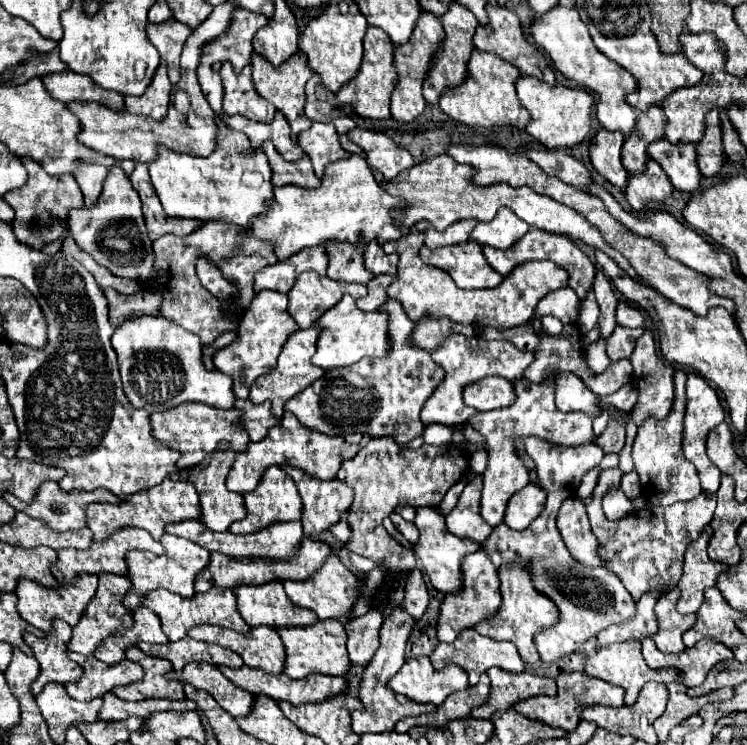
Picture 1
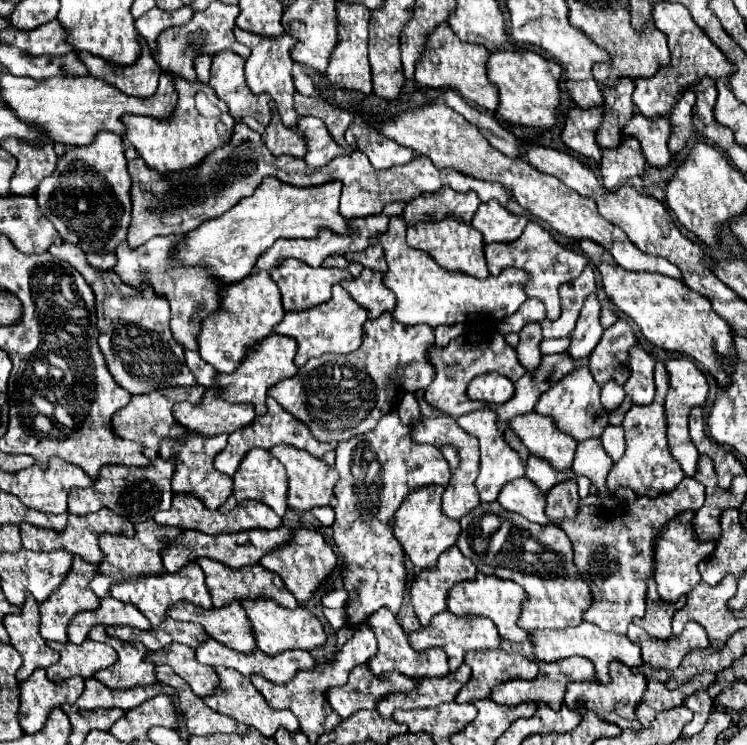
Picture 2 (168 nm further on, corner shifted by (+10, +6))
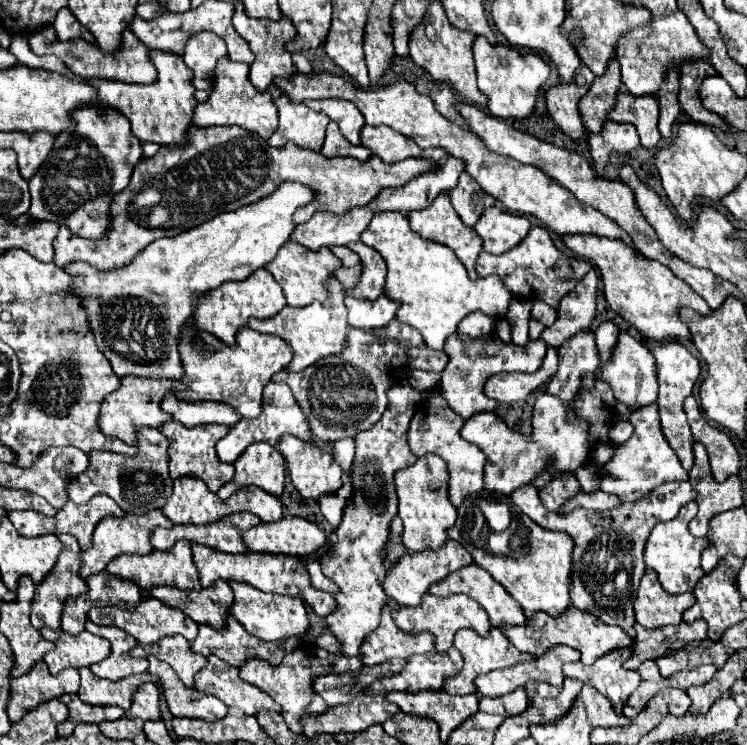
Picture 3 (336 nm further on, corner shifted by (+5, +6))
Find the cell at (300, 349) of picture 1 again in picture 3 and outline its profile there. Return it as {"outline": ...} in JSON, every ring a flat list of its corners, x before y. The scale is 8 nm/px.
{"outline":[[187,326,181,330,181,356,187,384,187,392,183,398,187,400,215,400,223,404,231,404,243,418,257,418,263,412,263,388,271,382,271,376,285,370,293,360,291,346,279,336,261,334,251,328,243,328,239,332,237,348,223,348,215,336,207,336,207,332,199,332,191,326,191,340,187,340]]}

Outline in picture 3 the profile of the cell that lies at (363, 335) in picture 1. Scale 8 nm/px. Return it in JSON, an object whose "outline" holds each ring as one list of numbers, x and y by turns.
{"outline":[[331,280,331,284,327,284,327,288,331,292,331,298,327,298,323,304,313,302,303,308,285,306,283,312,279,312,279,316,271,318,271,320,251,320,251,324,247,324,249,328,253,328,257,332,275,334,291,344,291,348,295,352,291,364,287,366,287,370,291,370,291,372,301,372,303,368,315,364,317,360,339,354,339,352,343,352,343,348,347,348,349,322,347,322,347,308,343,304,345,288,339,284,339,280]]}

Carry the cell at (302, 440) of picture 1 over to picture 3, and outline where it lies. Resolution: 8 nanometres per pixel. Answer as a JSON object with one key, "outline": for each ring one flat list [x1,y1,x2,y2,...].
{"outline":[[269,382,265,392,263,392,263,416,257,416,253,420,241,420,235,428,231,428,229,434,223,440,219,440,217,456,219,456,221,462,233,464,245,452,245,448,249,444,269,442,271,446,275,446,283,434,291,434,291,436,297,436,297,438,301,438,305,442,313,442,313,434,311,434,311,428,307,424,307,416,303,414,299,404,293,400,293,394,287,388,287,384]]}

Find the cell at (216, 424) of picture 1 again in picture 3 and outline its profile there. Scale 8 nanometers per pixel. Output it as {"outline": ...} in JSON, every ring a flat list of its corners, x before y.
{"outline":[[139,376,121,378,121,388,111,392,111,396,103,400,99,428,105,436,113,436,129,446,137,446,137,434,141,428,161,428,161,424,173,420,171,414,161,410,163,396,169,392,183,392,183,390,187,390,187,386,179,380,151,380]]}

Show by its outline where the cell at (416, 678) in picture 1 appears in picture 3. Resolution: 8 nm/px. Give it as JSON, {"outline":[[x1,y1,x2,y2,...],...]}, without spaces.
{"outline":[[389,600,387,608,383,608,383,620,375,628,375,632,367,634,367,640,363,640,361,656,365,666,375,666,391,660,393,656,415,656,415,654,433,654,435,652,435,636,431,632,423,632,419,636,407,636,393,624,393,610,397,610,397,604]]}

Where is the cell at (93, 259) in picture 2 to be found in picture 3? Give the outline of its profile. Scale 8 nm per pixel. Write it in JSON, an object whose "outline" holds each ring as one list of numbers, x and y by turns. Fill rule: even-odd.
{"outline":[[235,126,191,128,191,144,179,150,181,152,159,148,153,158,139,160,133,170,131,184,119,192,115,204,111,204,111,212,115,212,115,226,111,228,111,236,107,236,107,240,83,240,71,236,71,232,61,226,59,236,55,238,55,264,65,266,67,262,81,260,103,272,123,268,131,264,131,260,153,240,177,236,221,212,231,212,265,198,285,180,305,184,319,194,309,206,295,212,295,224,303,224,315,212,333,212,335,216,341,216,353,208,367,206,383,188,401,188,411,178,441,168,439,162,423,158,383,164,377,156,371,156,367,162,359,162,355,158,325,158,319,152,305,150,295,144,271,148,259,134],[151,184,159,184,159,188,167,192,167,200,161,200,161,204,151,210,133,210,135,196,145,188,151,188]]}

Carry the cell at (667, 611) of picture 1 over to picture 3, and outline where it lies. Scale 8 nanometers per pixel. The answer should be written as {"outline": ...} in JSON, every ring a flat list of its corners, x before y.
{"outline":[[647,570,641,578,637,600,635,600,635,618,641,626,655,630,663,626,681,624,681,612,695,604,693,592,667,594,659,584,655,572]]}

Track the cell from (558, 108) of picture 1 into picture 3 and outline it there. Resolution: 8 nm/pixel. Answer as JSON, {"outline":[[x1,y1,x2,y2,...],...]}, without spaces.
{"outline":[[483,36,475,38,473,44,475,66,477,66,477,84,489,96,489,112,497,118,523,120,535,112,539,90,545,86,551,66,545,58,535,52,507,48,503,44,489,44]]}

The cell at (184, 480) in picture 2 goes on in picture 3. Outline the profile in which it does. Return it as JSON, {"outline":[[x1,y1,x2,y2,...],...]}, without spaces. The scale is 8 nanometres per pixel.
{"outline":[[167,422,161,426,161,432,165,434,165,438,171,444,171,460,169,460,169,472,171,478,177,480,181,476,191,476,191,478,199,478,207,484,207,488,211,492,219,492,219,488,227,482,233,480,233,466,231,464,223,464,217,458,215,452,215,444,229,432,227,426,223,424,205,424,205,426,195,426,195,428,185,428,181,422]]}

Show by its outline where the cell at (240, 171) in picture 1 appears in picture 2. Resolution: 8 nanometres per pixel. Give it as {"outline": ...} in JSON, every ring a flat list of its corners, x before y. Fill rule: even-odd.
{"outline":[[170,72,170,76,178,92,178,102,176,102,176,110,168,118,160,120,154,116,136,116,136,114,122,116,122,122,126,124,126,140,134,144,134,148,140,152,144,162,158,172,174,172,174,170,196,166,198,162,206,158,208,152,226,144,226,140,232,134,232,126,234,126,234,120,228,114,226,102,216,98,210,84,188,82,176,72],[198,92,206,96,206,104,202,106,202,110,198,110,194,102,194,96]]}

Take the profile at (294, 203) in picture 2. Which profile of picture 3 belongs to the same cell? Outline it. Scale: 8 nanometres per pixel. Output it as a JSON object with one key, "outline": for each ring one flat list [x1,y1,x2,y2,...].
{"outline":[[285,182,279,184,271,196,265,196,263,200,257,200,247,208,215,216,215,220,209,220,199,228,191,228,191,232,181,232,179,236,151,242,143,252,139,252,139,256,135,256,135,262,125,268,101,272,89,266,87,262,69,262,65,270,77,280,75,288,81,294,83,306,89,312,89,324,95,334,95,342,111,362,113,372,119,378,141,376,153,380,159,378,181,380,185,372,179,354,179,332,185,326,187,318,193,314,199,294,215,290,223,282,247,280,257,268,267,266,295,230,293,222,295,210,313,200,315,192,311,188,295,182]]}

